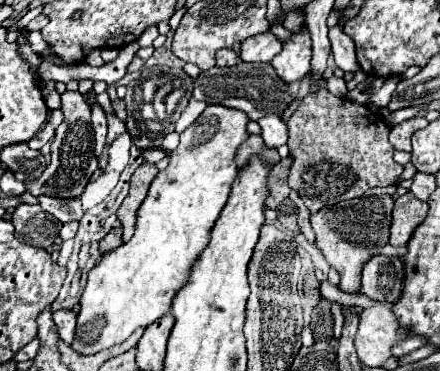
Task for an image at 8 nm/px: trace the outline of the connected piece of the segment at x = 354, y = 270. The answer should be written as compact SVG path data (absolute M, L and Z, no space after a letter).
M377 195L377 197L357 197L351 201L341 201L331 207L323 207L317 213L311 213L311 227L317 235L317 247L325 255L327 263L339 271L343 291L355 293L359 291L359 273L363 265L389 241L389 225L391 225L393 197Z

